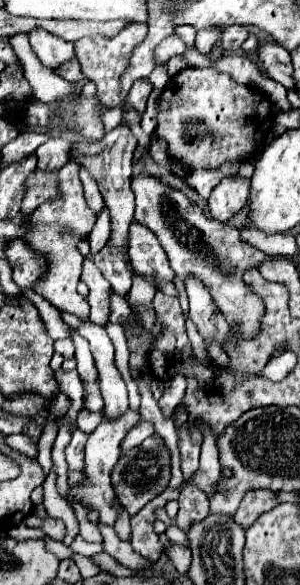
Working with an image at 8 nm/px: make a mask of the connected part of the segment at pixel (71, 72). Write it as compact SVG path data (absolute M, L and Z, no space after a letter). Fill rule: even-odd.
M75 57L75 59L69 59L67 63L61 63L59 67L53 69L53 73L59 75L59 77L63 77L63 79L67 79L67 81L71 81L71 83L77 83L77 85L85 85L85 83L89 81L89 79L83 75L77 57Z

